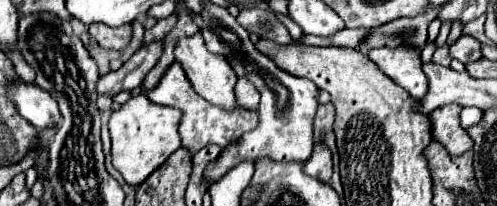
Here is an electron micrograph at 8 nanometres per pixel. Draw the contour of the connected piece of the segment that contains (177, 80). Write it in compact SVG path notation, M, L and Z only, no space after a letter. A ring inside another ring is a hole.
M173 62L165 74L161 76L161 82L147 92L147 98L155 104L161 106L173 106L179 108L183 112L181 118L181 126L179 126L179 134L183 140L183 148L187 148L191 154L197 154L201 148L209 146L209 144L217 144L221 148L225 148L227 144L231 144L233 140L237 140L241 134L253 130L257 126L257 112L251 110L229 110L229 114L225 114L225 110L217 110L217 106L213 106L211 102L205 102L205 98L201 98L193 88L191 82L187 80L181 64Z

